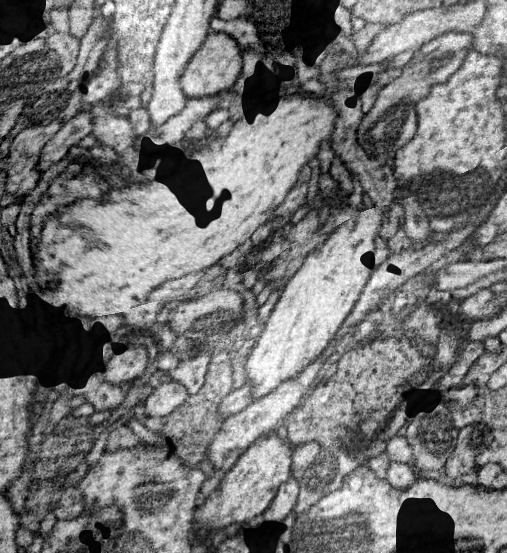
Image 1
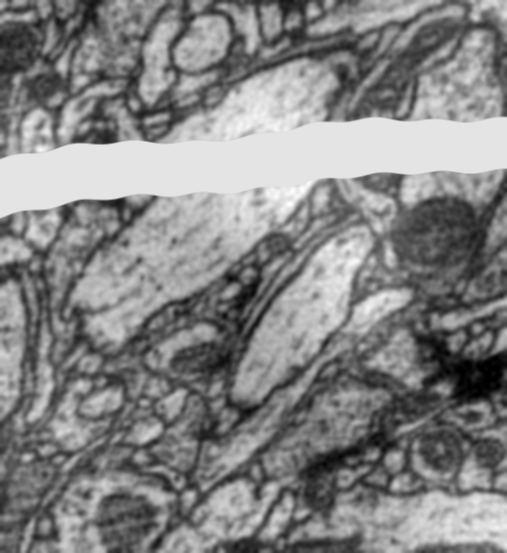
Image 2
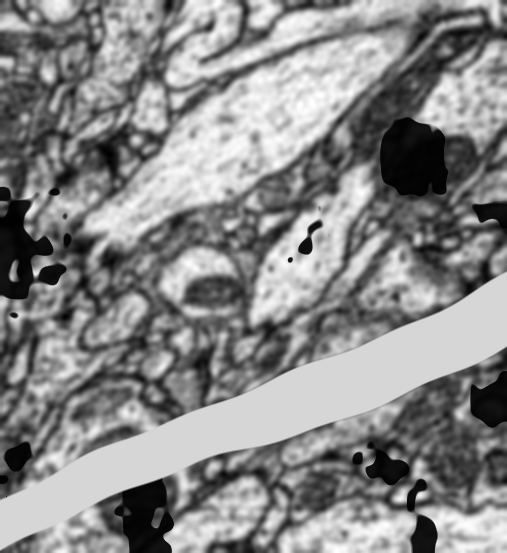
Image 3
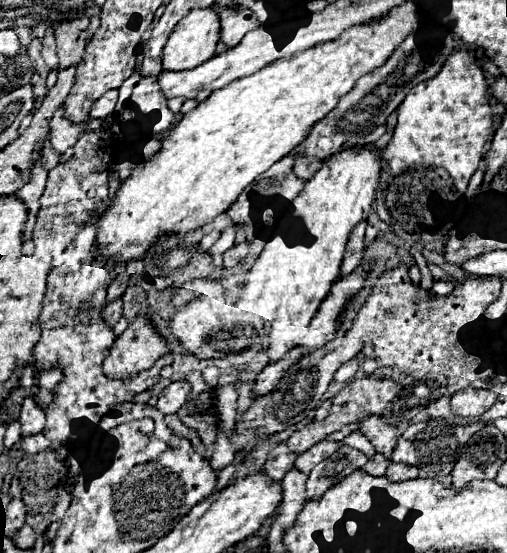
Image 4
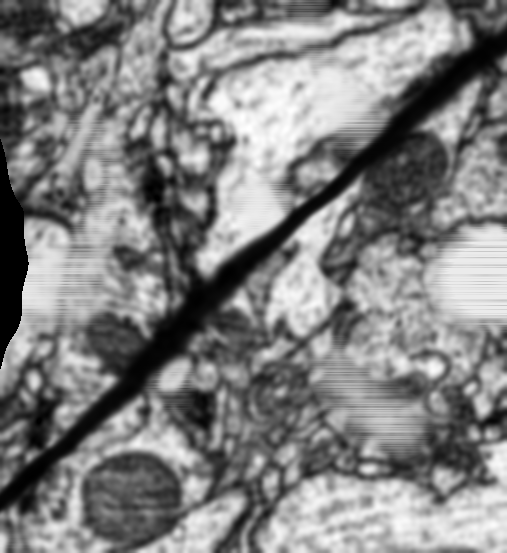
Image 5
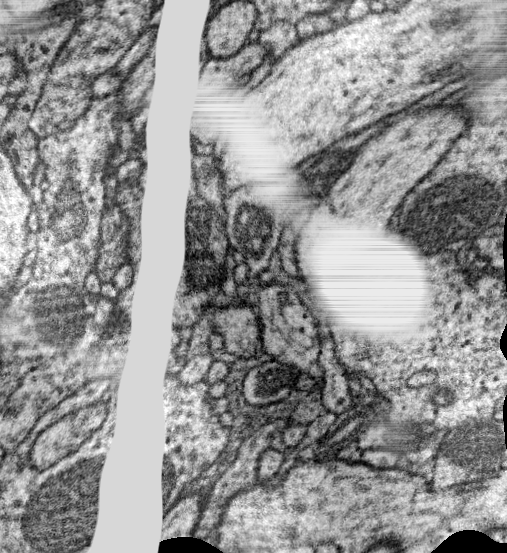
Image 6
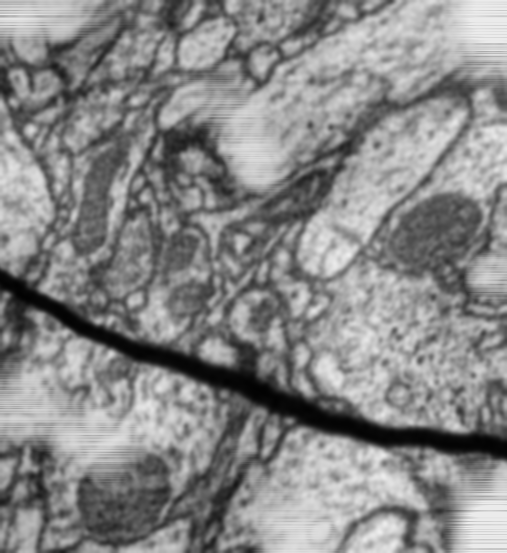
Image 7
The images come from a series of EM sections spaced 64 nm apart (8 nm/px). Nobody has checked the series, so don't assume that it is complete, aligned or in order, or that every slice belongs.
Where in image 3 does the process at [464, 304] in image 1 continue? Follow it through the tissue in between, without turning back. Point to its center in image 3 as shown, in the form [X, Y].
[449, 242]

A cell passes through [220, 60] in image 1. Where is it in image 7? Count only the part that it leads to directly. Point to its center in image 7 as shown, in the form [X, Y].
[201, 50]

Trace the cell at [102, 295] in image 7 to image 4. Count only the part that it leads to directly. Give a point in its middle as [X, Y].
[111, 314]

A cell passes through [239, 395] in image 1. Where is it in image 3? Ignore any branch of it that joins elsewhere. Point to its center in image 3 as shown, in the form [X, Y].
[245, 347]

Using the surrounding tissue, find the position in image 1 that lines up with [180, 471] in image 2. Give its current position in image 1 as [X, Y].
[205, 440]

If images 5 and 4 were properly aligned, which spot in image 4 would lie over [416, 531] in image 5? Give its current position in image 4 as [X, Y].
[434, 532]

